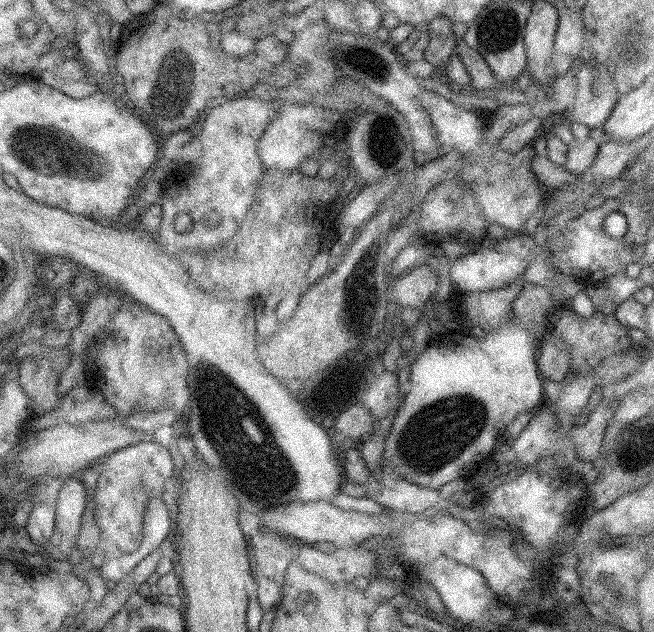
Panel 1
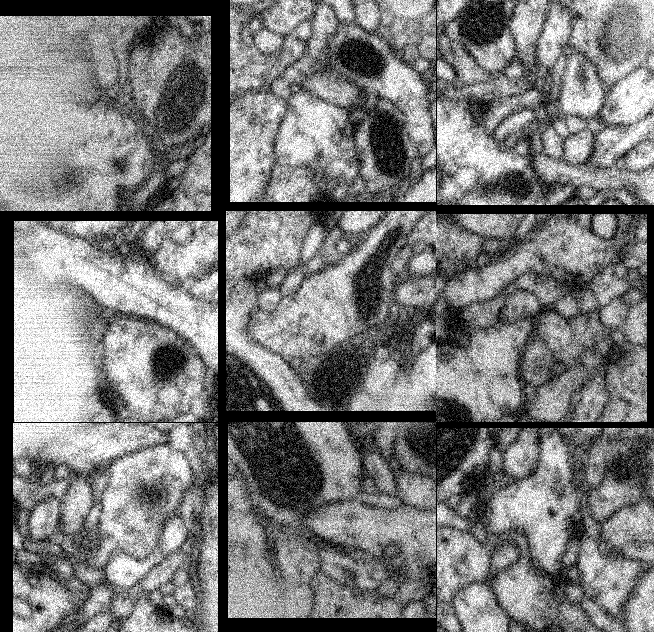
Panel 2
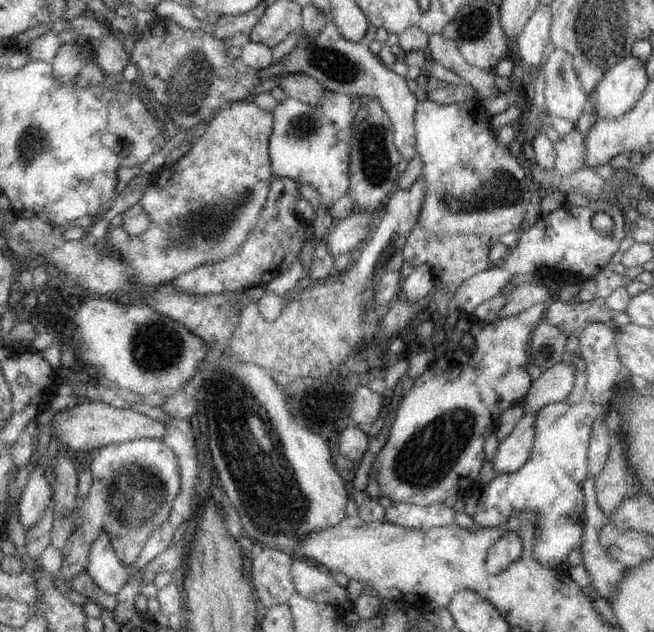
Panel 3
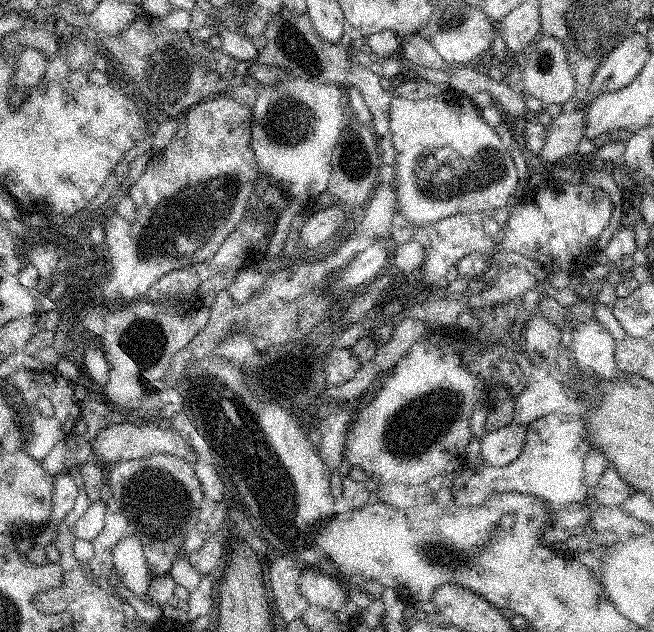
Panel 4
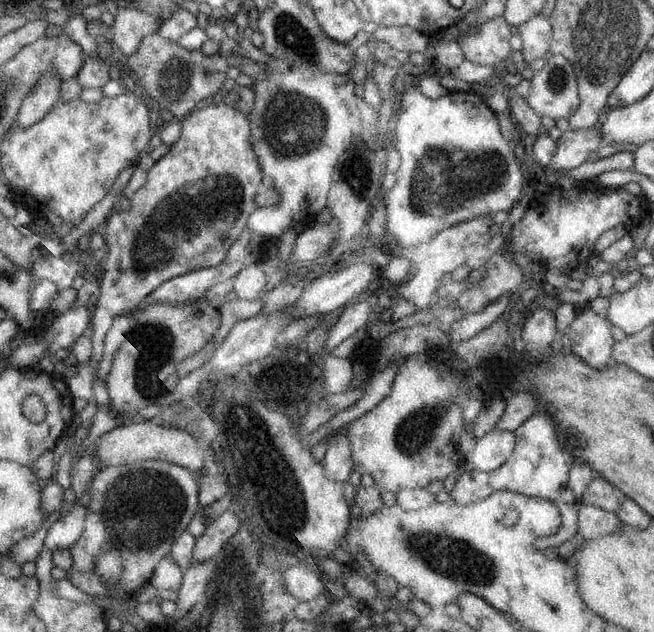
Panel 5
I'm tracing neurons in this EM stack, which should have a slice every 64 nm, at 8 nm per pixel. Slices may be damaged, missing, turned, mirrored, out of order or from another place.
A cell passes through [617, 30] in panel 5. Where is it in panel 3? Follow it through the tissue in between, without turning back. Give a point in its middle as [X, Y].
[599, 12]

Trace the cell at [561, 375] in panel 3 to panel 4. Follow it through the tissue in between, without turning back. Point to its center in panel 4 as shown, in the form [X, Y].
[542, 400]

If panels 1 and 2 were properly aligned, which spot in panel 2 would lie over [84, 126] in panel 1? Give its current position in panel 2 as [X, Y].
[85, 138]

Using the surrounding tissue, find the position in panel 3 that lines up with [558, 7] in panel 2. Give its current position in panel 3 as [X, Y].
[544, 2]

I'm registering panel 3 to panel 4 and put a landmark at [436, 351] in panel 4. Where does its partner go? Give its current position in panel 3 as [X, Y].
[441, 382]

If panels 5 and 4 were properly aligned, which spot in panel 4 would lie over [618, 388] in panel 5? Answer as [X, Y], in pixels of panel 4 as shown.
[627, 392]

